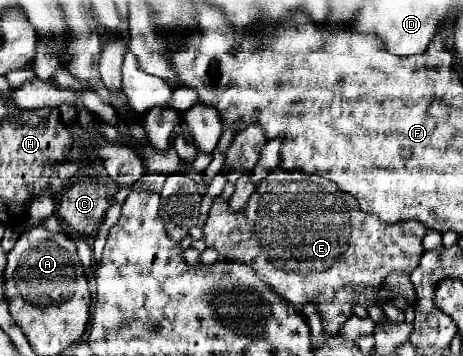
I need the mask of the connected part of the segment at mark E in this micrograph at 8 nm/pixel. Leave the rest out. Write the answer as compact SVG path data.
M279 168L257 184L245 210L229 212L228 201L221 196L215 197L203 226L203 242L207 248L215 248L219 252L219 260L249 264L261 282L285 302L293 304L297 312L301 312L307 302L313 302L319 310L317 314L321 314L323 332L329 336L337 334L343 320L353 314L355 304L361 304L363 308L379 304L377 292L383 288L391 272L411 274L417 268L423 254L421 240L425 234L427 228L419 222L397 222L389 226L379 218L373 218L373 214L365 214L359 210L353 196L337 190L337 186L325 178L283 172Z

